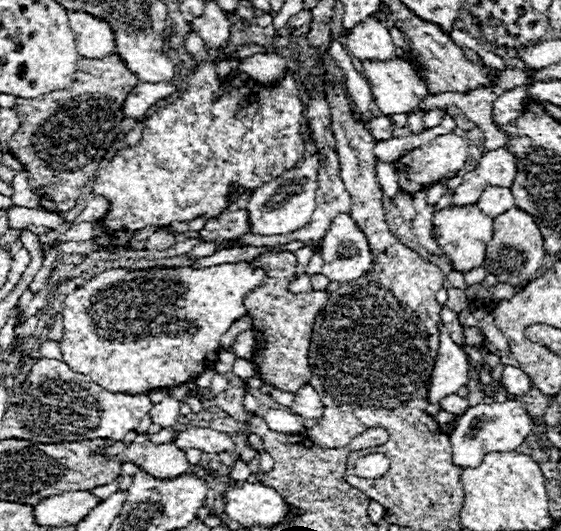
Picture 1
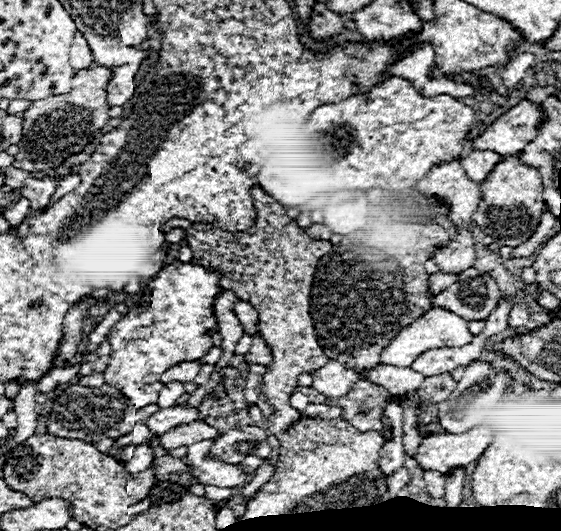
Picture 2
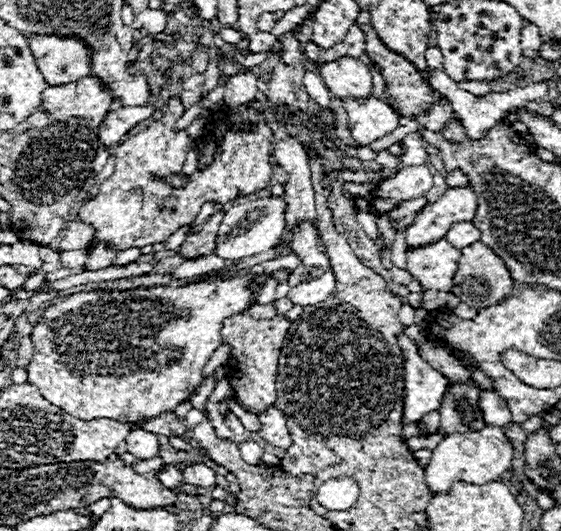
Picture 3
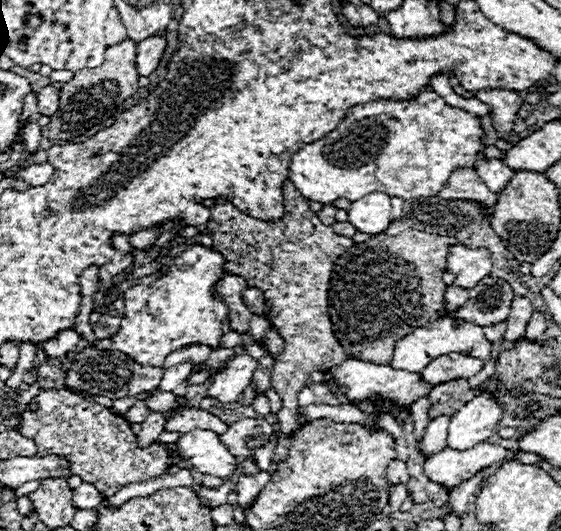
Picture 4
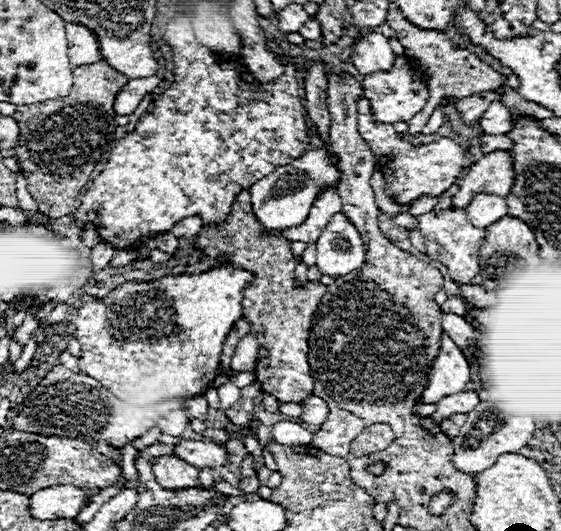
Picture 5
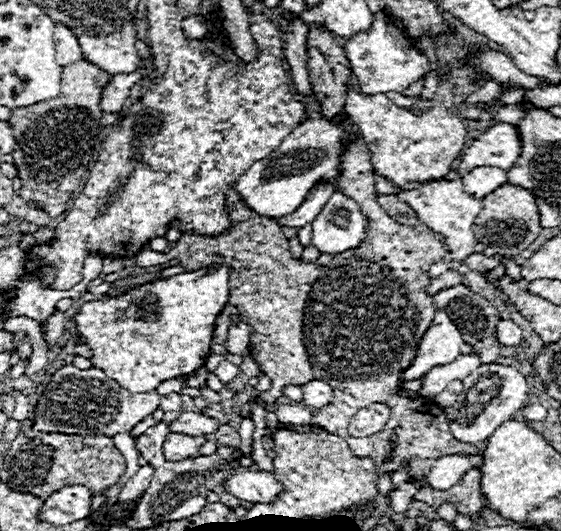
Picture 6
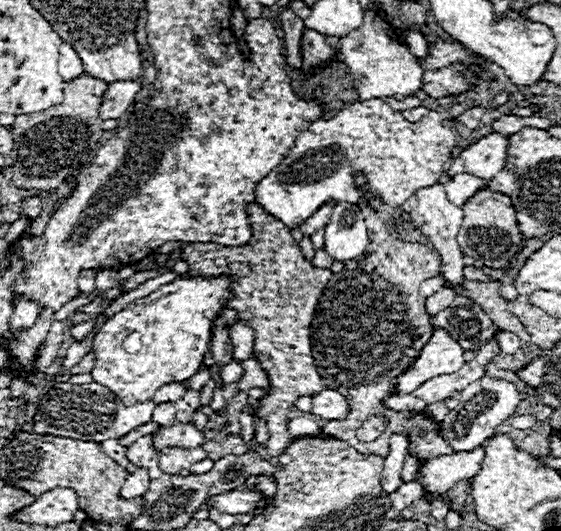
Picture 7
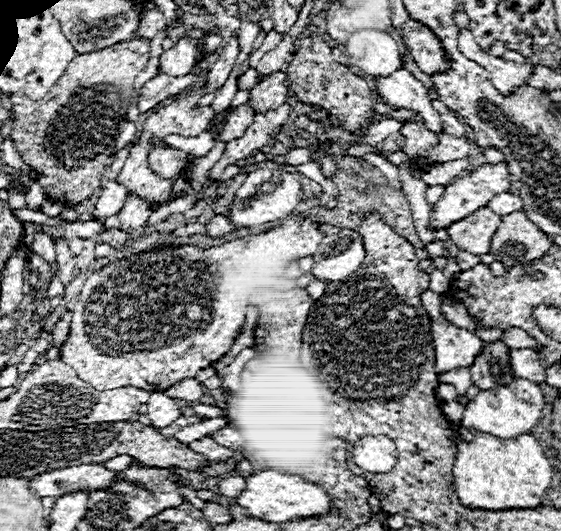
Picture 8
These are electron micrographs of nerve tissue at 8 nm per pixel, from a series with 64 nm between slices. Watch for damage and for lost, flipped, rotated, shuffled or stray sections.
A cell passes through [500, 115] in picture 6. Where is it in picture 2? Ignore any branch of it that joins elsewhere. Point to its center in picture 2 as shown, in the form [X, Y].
[538, 95]

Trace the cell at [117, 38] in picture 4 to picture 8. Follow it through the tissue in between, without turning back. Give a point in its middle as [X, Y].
[93, 23]

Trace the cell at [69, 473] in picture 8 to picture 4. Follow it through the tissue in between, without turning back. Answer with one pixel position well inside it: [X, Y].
[15, 472]

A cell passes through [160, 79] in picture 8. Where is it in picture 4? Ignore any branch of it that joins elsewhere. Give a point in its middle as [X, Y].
[149, 54]

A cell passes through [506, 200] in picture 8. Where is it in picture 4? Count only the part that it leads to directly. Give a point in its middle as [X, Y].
[496, 175]

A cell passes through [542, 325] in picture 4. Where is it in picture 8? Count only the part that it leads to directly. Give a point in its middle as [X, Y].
[524, 362]

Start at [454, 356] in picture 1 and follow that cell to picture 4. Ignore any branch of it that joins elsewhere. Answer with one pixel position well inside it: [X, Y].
[417, 351]

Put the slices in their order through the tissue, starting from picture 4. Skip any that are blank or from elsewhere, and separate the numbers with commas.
4, 2, 7, 6, 5, 1, 3, 8

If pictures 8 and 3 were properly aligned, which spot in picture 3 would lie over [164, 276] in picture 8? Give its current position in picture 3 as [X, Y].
[135, 303]

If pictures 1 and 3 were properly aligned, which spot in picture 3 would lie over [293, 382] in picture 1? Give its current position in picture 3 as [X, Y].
[263, 409]

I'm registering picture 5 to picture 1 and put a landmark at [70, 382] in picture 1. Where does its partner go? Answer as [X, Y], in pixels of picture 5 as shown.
[78, 386]

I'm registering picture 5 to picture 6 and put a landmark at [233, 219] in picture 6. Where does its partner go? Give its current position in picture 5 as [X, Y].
[248, 226]

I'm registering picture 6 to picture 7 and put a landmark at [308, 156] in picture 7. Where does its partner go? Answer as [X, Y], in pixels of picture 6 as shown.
[301, 149]

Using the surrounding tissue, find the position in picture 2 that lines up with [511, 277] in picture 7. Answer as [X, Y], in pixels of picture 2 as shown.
[528, 256]

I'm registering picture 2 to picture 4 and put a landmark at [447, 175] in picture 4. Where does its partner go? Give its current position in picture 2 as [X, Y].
[425, 164]

